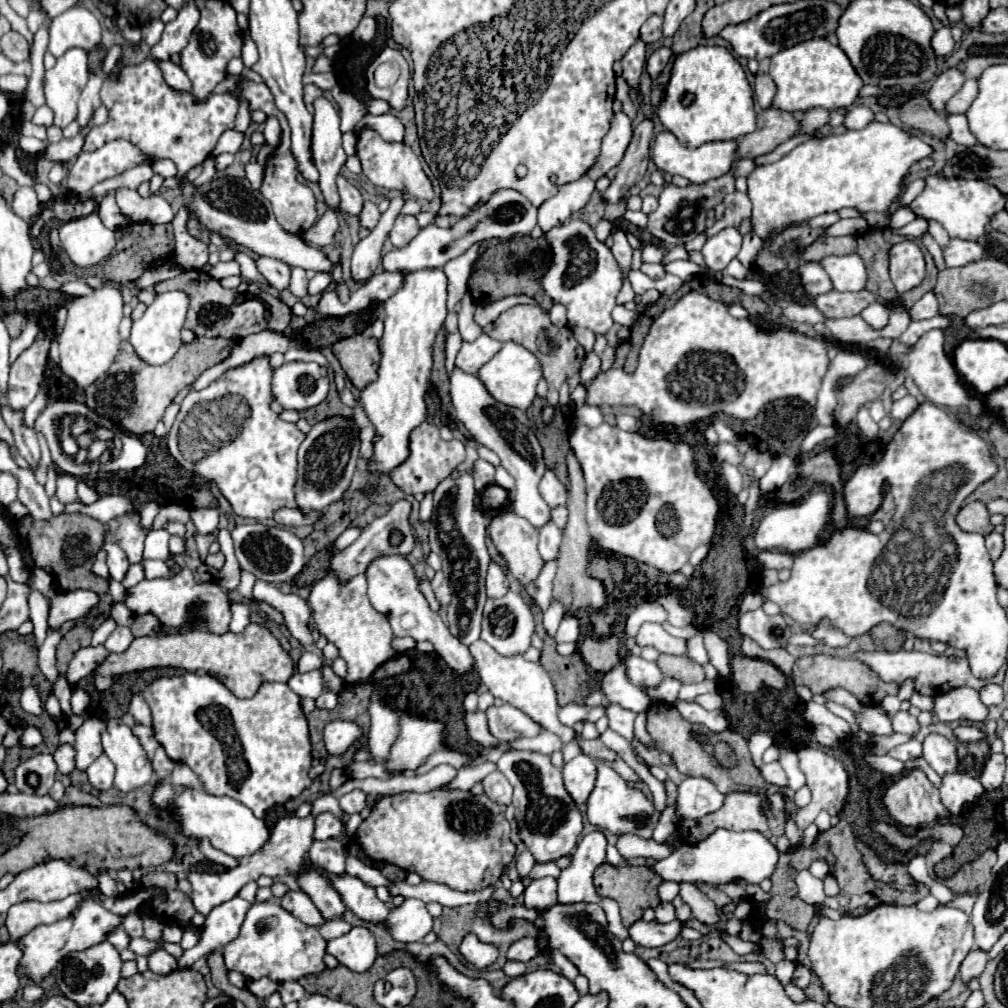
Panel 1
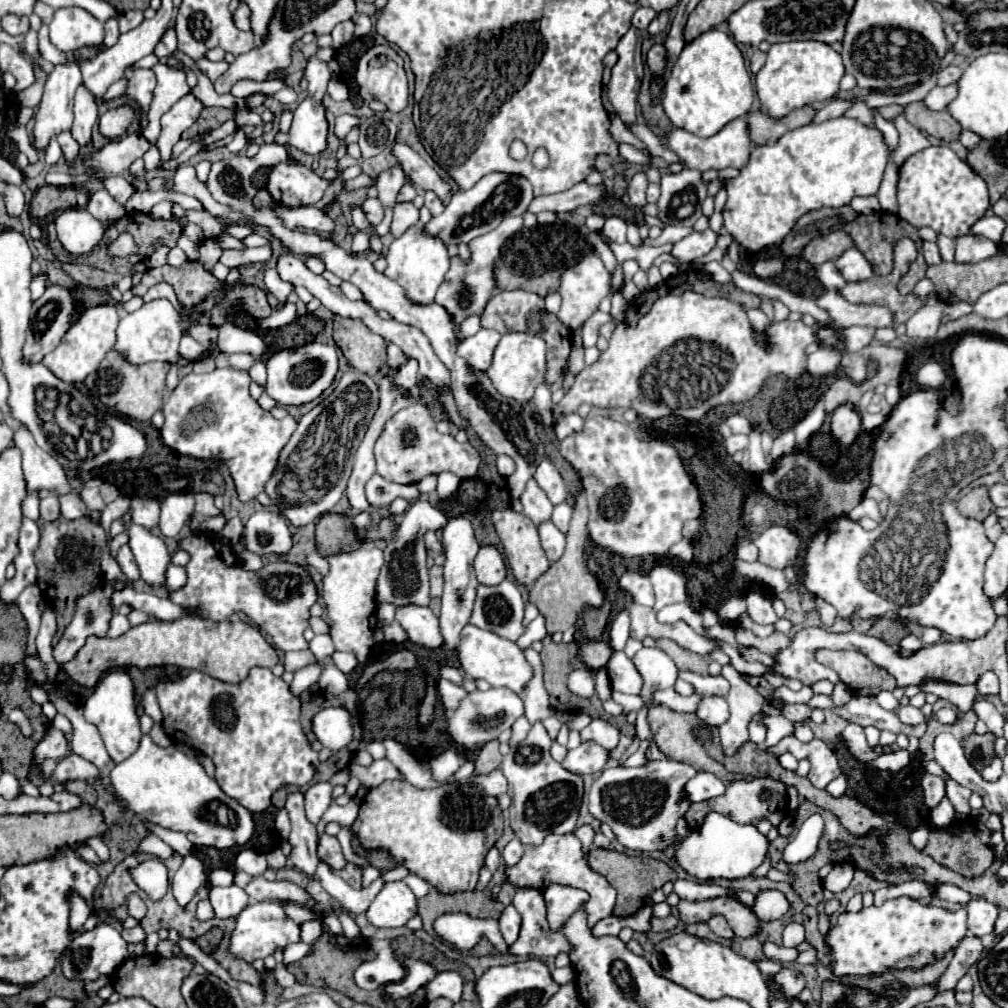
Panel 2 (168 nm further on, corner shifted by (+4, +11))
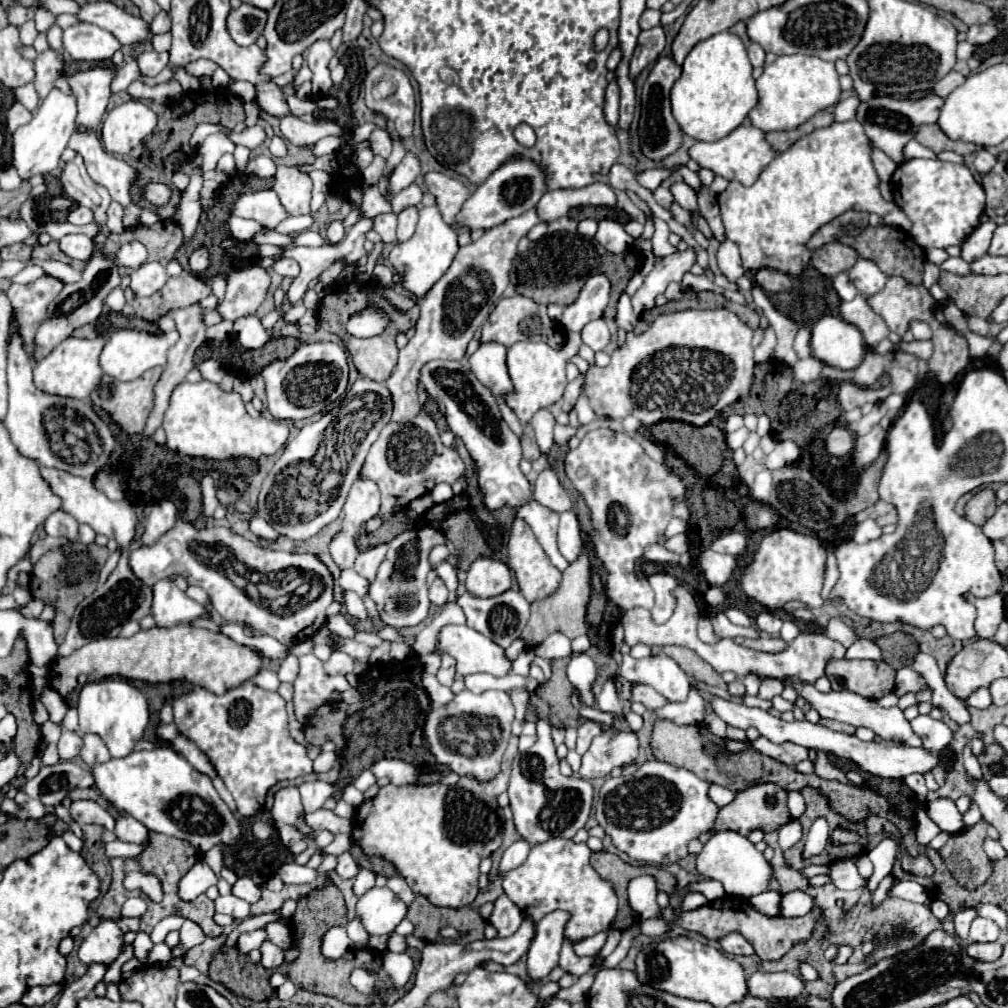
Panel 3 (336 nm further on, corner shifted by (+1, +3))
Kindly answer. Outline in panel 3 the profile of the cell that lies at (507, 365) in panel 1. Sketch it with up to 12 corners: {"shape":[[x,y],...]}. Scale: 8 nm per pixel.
{"shape":[[521,341],[507,349],[507,405],[525,425],[561,399],[566,365],[581,346],[559,351]]}

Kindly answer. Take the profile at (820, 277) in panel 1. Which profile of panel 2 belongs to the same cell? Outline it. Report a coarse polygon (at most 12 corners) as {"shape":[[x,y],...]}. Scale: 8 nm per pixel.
{"shape":[[832,261],[816,269],[826,289],[842,289],[844,277]]}

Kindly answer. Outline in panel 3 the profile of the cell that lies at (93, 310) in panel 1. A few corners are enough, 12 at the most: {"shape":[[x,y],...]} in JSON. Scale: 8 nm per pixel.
{"shape":[[109,333],[63,341],[33,369],[45,393],[87,399]]}

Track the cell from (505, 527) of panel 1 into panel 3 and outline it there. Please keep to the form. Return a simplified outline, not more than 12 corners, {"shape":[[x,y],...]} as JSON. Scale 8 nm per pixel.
{"shape":[[515,519],[507,565],[531,603],[551,595],[561,571]]}

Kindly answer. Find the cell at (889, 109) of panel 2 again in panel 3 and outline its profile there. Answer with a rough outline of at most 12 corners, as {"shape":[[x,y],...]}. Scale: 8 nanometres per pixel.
{"shape":[[939,95],[873,97],[857,109],[871,145],[901,163],[921,123],[937,123]]}

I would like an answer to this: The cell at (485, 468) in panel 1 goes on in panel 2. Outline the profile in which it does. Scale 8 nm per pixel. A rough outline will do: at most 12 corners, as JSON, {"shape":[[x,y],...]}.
{"shape":[[422,403],[398,411],[376,441],[378,475],[418,483],[472,479],[470,443],[436,431]]}

